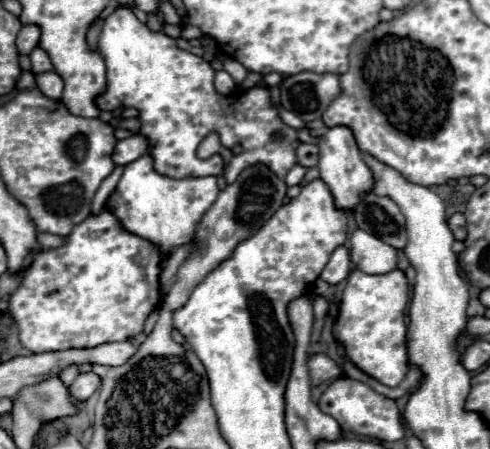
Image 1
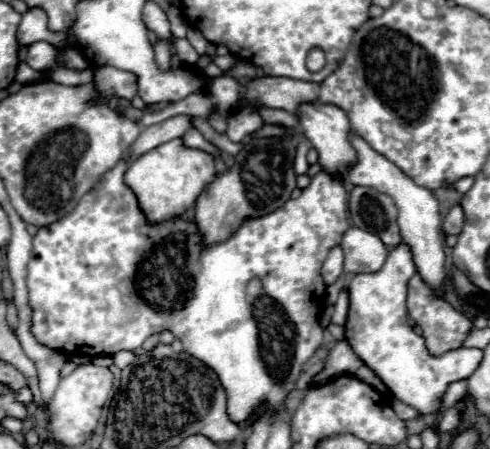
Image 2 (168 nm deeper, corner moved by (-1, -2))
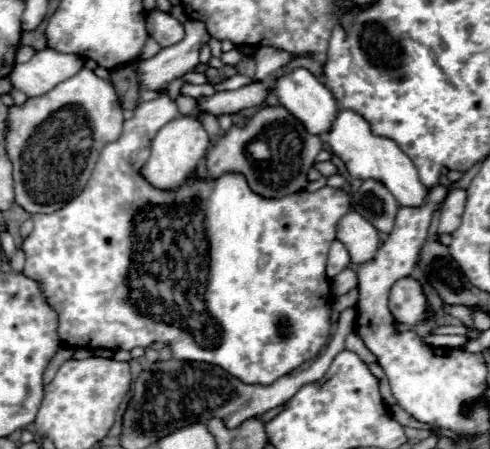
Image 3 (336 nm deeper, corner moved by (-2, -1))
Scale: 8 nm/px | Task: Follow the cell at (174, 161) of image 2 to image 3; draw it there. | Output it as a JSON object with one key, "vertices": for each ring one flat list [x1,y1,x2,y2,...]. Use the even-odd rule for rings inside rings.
{"vertices":[[178,116,172,122,168,122,152,140,150,158,142,166,140,174,150,186,158,190,178,190,182,184,186,184,192,178,192,174,198,168,198,162,208,154,208,148,210,140,202,124,192,116]]}

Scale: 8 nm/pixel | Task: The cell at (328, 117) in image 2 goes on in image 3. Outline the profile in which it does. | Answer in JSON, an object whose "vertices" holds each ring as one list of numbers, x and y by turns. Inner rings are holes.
{"vertices":[[300,68,300,70,294,70,292,74,288,76,280,76,276,80,276,86,274,86,274,94,278,96,280,104,294,116,298,118,304,128,314,134,314,136,324,136,332,130,334,126,334,120,336,120,336,114,338,114,338,102,334,100,332,92,316,78,312,76,308,70]]}

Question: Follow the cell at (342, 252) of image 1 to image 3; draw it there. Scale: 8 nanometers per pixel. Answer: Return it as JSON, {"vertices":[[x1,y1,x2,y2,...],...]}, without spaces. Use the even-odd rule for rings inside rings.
{"vertices":[[334,240,332,246,330,246,330,252,328,252,326,276,328,276,328,278,334,278,334,276,340,274,344,268,348,268,348,264,350,264,350,254,348,254,348,250,344,248,342,242]]}

